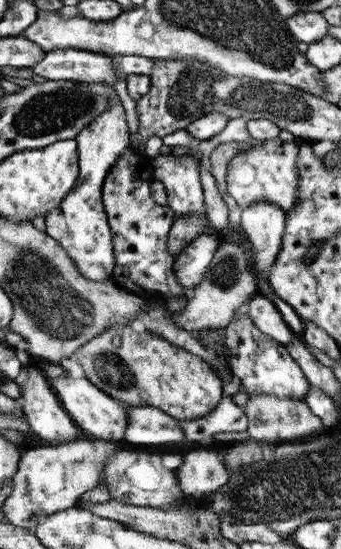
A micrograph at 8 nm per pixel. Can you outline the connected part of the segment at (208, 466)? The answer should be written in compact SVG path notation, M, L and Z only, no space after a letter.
M194 450L183 457L183 463L175 473L179 478L181 494L189 500L197 500L205 494L215 492L231 479L232 474L223 462L224 450Z

